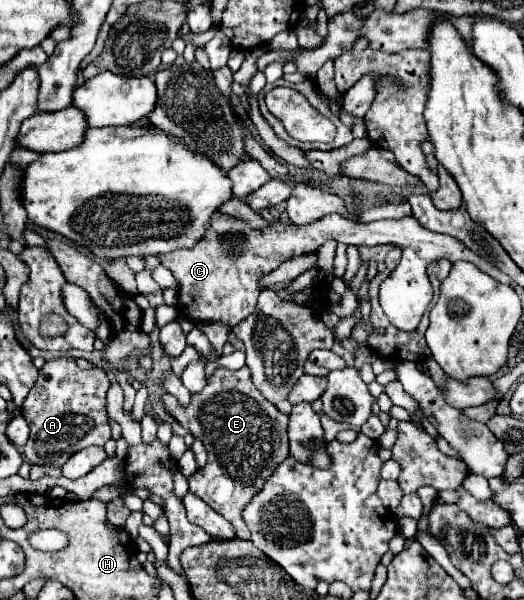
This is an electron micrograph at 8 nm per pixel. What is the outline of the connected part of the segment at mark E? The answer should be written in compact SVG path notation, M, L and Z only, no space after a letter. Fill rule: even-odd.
M248 366L240 370L216 368L212 384L206 386L200 394L194 394L190 404L184 408L170 394L162 396L166 410L192 432L194 438L200 438L208 450L208 462L204 468L198 468L196 474L188 476L190 492L210 504L218 514L222 514L234 528L236 536L250 540L250 530L242 520L242 510L262 490L266 478L274 472L278 462L288 458L288 416L278 412L252 384Z

